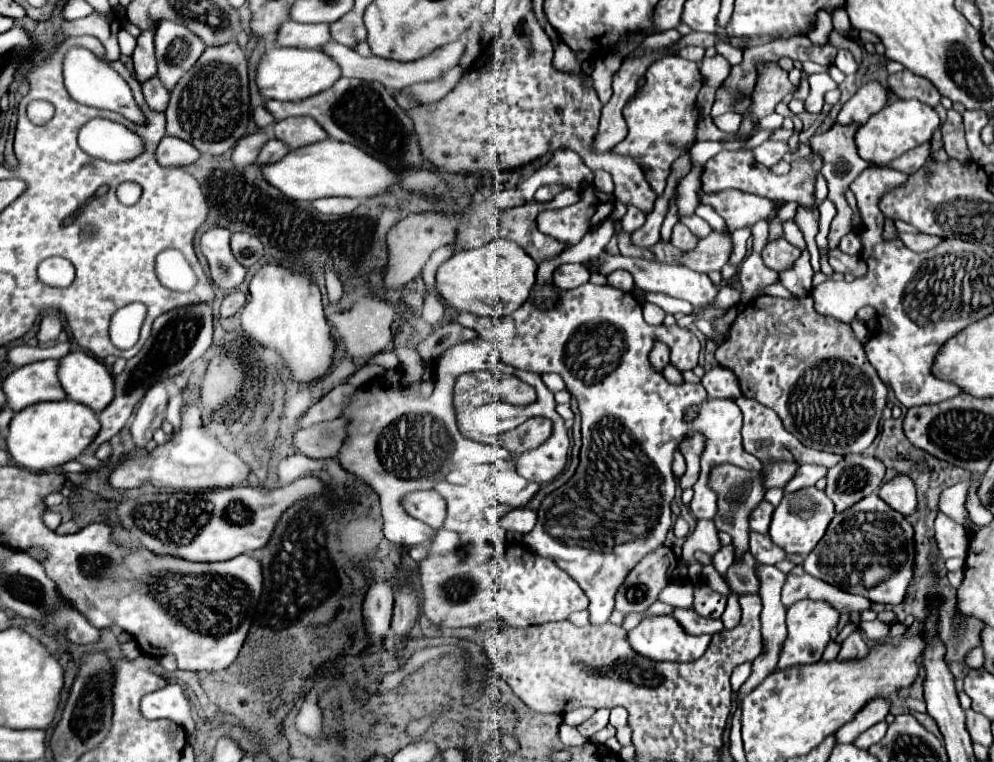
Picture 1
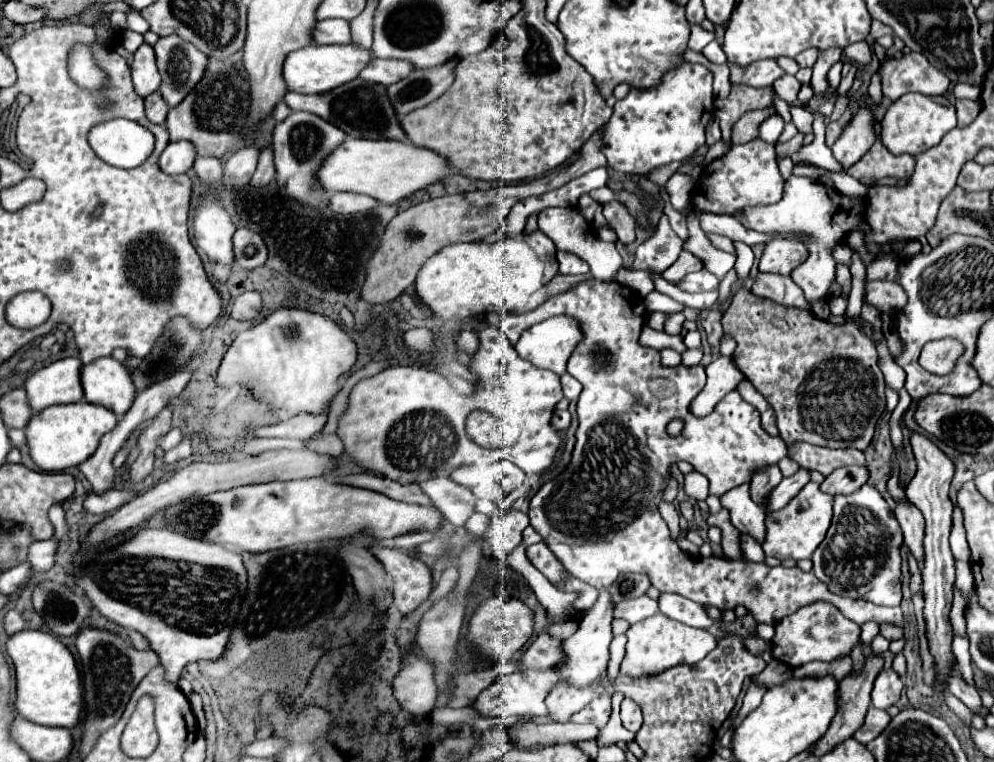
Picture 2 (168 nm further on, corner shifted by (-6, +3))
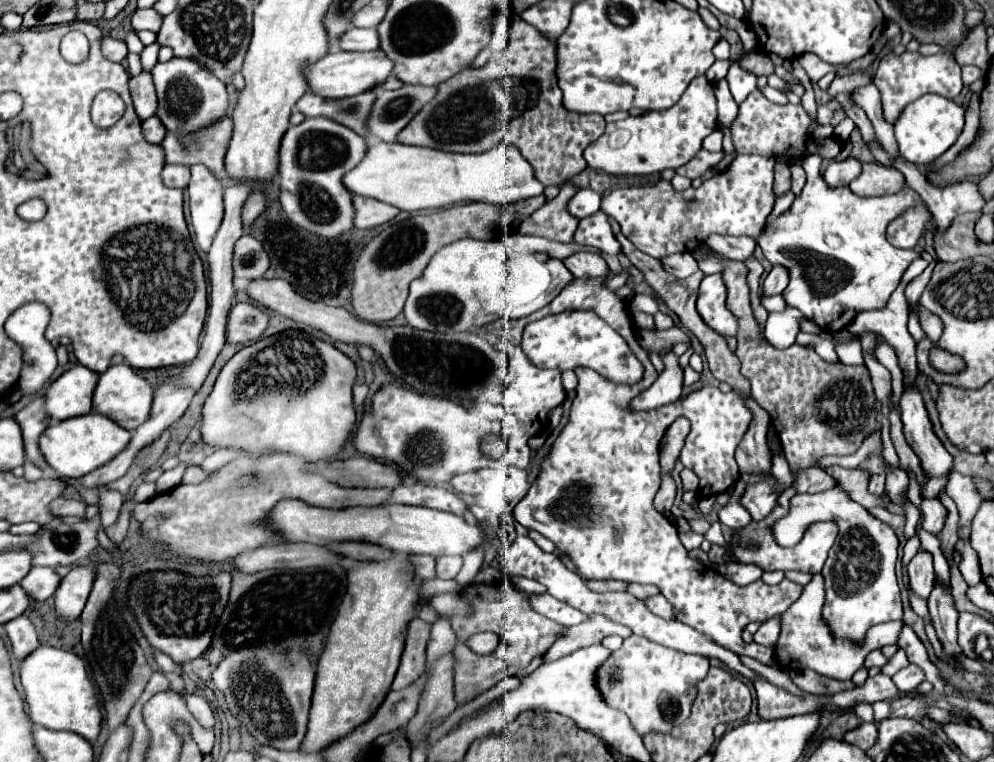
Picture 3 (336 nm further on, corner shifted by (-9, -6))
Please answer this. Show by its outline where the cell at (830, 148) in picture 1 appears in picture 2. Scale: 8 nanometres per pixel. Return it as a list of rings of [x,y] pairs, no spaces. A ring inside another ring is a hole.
[[[838,263],[836,268],[836,282],[841,286],[842,294],[845,295],[846,298],[849,297],[851,291],[851,281],[852,276],[849,268],[841,263]]]

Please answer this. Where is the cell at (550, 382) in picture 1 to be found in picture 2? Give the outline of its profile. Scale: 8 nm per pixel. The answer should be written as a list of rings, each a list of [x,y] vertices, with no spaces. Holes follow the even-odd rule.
[[[556,315],[526,329],[514,347],[518,355],[532,365],[562,375],[580,339],[580,323],[570,315]]]

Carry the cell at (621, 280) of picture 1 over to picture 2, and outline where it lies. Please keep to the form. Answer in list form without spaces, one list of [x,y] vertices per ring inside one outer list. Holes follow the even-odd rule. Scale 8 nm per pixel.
[[[662,213],[658,229],[636,249],[636,259],[630,269],[650,269],[656,273],[666,271],[682,251],[682,241],[668,223],[668,217]]]

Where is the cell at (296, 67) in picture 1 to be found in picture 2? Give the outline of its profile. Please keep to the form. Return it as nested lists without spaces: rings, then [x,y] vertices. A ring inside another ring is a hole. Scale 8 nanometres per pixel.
[[[308,45],[286,57],[284,79],[290,91],[296,93],[326,93],[332,91],[360,75],[360,71],[370,63],[372,51],[360,45]]]

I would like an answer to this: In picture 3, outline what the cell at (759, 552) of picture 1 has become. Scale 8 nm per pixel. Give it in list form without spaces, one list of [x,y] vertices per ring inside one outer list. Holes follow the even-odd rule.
[[[737,482],[729,492],[729,502],[719,510],[719,522],[729,526],[731,530],[741,530],[751,522],[749,512],[741,504],[745,488],[747,488],[745,482]]]

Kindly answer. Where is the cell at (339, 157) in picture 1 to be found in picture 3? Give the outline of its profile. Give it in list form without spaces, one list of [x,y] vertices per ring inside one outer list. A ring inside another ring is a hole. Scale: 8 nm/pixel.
[[[377,142],[371,144],[365,158],[343,176],[343,186],[351,194],[381,200],[403,212],[441,208],[455,202],[513,204],[543,192],[529,162],[509,142],[501,142],[483,154],[451,154],[399,142]]]

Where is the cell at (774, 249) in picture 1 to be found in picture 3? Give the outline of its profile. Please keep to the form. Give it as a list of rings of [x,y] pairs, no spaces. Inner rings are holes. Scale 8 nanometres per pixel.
[[[773,266],[773,270],[767,274],[765,282],[763,282],[763,294],[779,294],[787,288],[787,280],[789,280],[789,272],[787,268]]]

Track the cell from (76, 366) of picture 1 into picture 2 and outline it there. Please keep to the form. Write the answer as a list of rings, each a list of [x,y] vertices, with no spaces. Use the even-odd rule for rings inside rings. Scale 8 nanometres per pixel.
[[[102,357],[82,367],[84,399],[122,417],[136,399],[130,371],[114,357]]]

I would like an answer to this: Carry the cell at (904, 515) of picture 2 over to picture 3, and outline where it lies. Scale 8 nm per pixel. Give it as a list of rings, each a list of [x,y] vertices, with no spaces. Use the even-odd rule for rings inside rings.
[[[919,548],[913,560],[907,566],[909,572],[909,584],[911,590],[925,598],[931,594],[931,584],[935,584],[935,572],[933,572],[933,554],[927,552],[925,548]]]

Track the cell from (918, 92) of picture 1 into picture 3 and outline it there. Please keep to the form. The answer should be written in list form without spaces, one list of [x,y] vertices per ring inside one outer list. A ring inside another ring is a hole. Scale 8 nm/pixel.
[[[887,52],[879,64],[873,78],[873,84],[881,92],[883,102],[883,116],[887,122],[895,122],[901,114],[901,110],[925,96],[925,94],[939,94],[943,98],[955,98],[959,96],[963,82],[961,82],[961,66],[953,60],[951,54],[933,54],[933,56],[921,56],[919,52],[903,52],[901,56],[895,56],[893,52]]]

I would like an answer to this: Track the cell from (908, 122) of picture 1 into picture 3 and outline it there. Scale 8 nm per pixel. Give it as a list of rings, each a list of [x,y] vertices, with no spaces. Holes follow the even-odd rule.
[[[925,94],[923,98],[911,102],[895,122],[895,138],[899,144],[901,154],[915,164],[929,164],[935,158],[939,158],[943,152],[947,152],[955,142],[957,136],[963,130],[963,106],[955,104],[953,100],[947,100],[937,94]]]

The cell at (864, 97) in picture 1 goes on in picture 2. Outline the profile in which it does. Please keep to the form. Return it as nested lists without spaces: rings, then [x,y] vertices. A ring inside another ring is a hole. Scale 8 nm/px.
[[[860,107],[858,113],[852,117],[852,121],[846,125],[844,133],[840,135],[840,139],[832,145],[832,155],[844,167],[844,171],[846,171],[856,161],[862,159],[862,155],[868,151],[868,147],[872,147],[872,143],[874,143],[874,113],[868,107]]]

